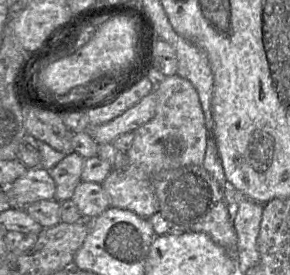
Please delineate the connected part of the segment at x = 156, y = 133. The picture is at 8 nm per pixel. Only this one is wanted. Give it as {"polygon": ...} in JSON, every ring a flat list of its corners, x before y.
{"polygon":[[177,74,154,78,155,115,135,131,132,145,126,152,129,164,122,169,113,169,102,183,110,207,133,211,145,219,159,212,159,203,150,185,151,172,202,165,209,138,199,96,192,83]]}

